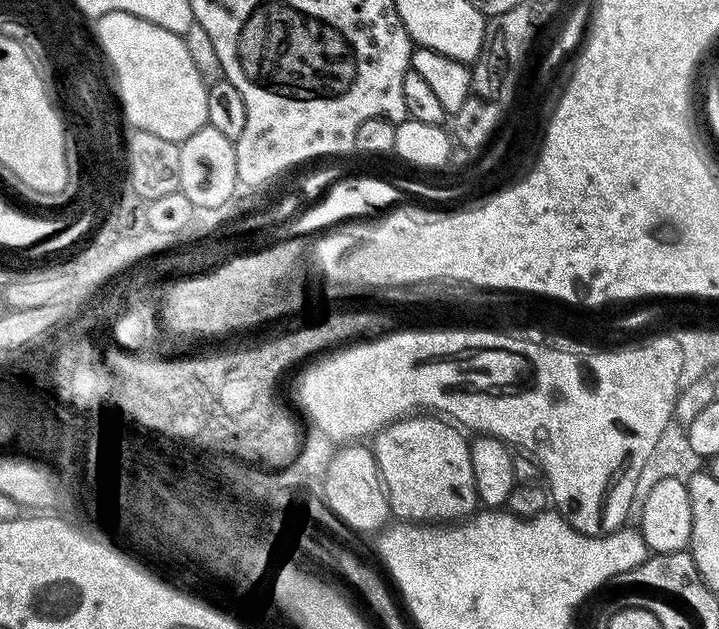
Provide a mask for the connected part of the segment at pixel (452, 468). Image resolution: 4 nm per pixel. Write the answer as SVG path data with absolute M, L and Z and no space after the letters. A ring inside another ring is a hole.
M409 414L375 433L370 447L384 483L391 515L400 522L459 522L477 511L474 470L470 466L469 441L455 423L436 414Z

